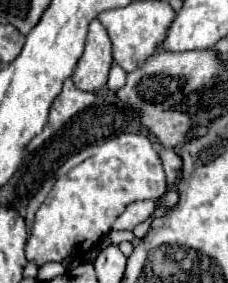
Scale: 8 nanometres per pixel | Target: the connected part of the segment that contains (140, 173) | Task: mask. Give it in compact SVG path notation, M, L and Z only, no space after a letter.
M118 133L84 147L69 157L54 176L47 178L28 204L26 258L38 266L44 262L62 262L66 256L86 254L96 242L112 230L114 220L134 200L156 200L166 192L166 176L150 139L140 133Z

